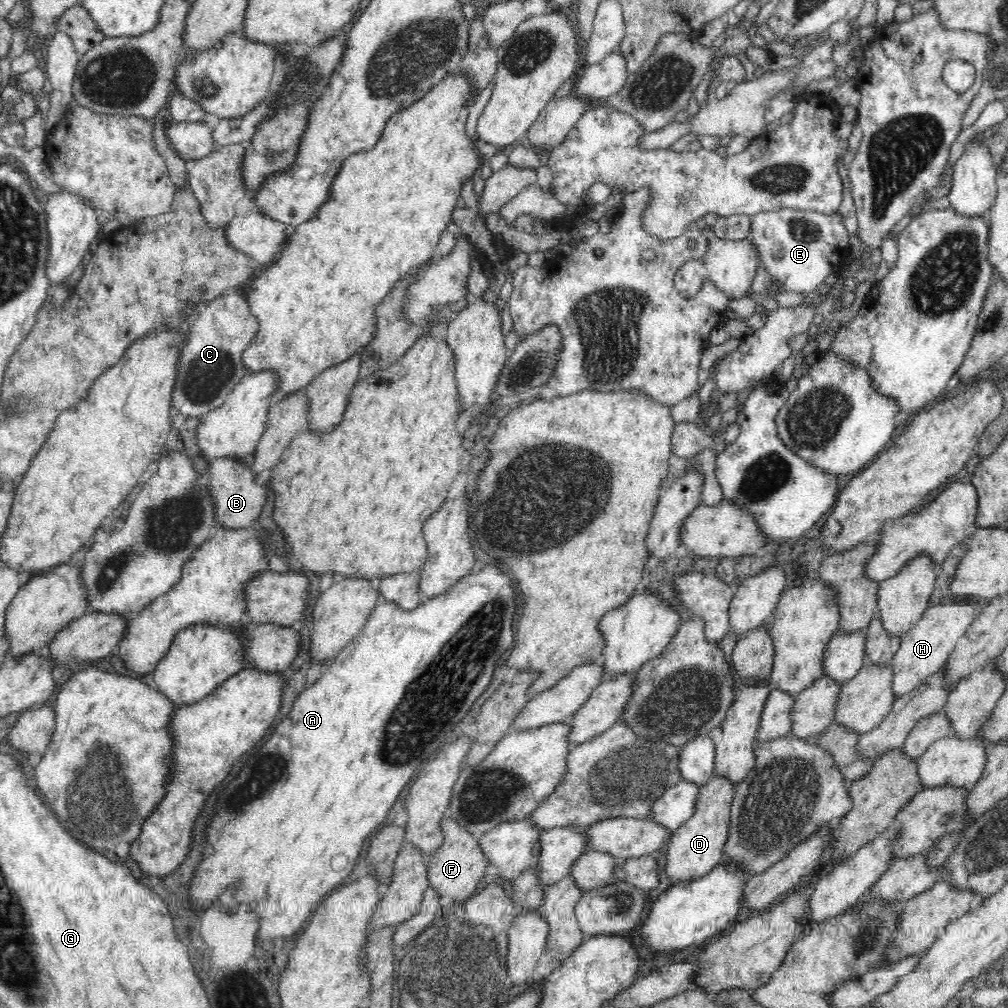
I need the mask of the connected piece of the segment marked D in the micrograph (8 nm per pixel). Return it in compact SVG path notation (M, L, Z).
M714 775L702 786L699 798L695 801L695 813L680 828L674 830L669 840L668 854L666 854L668 866L664 868L664 872L666 872L668 878L672 878L677 883L685 882L686 880L701 879L714 866L720 865L720 862L723 862L727 832L731 825L731 804L733 803L735 786L736 783L728 782L726 778L719 778L719 775Z

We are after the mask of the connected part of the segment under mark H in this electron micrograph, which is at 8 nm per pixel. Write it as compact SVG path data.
M948 594L940 604L928 606L924 610L922 618L904 633L900 648L892 657L890 665L894 671L894 680L891 683L891 690L896 698L921 686L929 676L946 664L960 637L974 622L980 608L982 604L976 598L970 598L968 602L953 602Z

